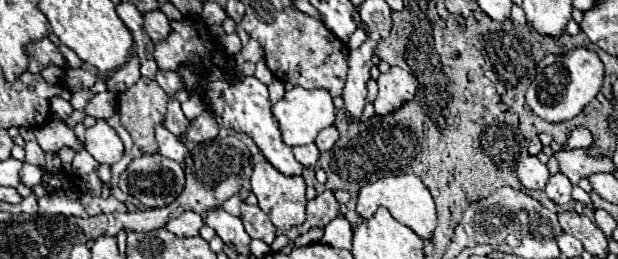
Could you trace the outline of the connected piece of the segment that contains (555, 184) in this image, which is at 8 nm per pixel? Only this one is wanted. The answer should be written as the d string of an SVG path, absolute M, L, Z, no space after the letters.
M564 174L550 176L550 180L548 180L544 190L546 190L548 198L554 200L556 204L568 204L572 200L572 184Z

